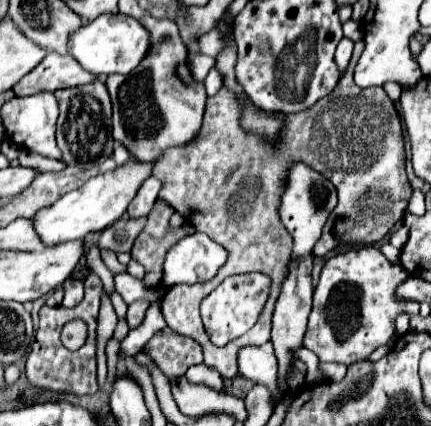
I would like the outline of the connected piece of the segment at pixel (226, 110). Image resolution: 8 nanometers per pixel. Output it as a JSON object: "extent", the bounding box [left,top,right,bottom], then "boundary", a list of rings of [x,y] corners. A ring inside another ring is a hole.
{"extent":[154,41,412,379],"boundary":[[[362,41],[354,44],[348,71],[340,77],[332,95],[320,99],[302,113],[278,115],[286,121],[286,127],[276,149],[242,131],[238,123],[240,107],[234,95],[220,89],[208,99],[204,121],[196,137],[186,145],[168,149],[154,167],[154,175],[164,183],[160,199],[188,219],[196,231],[206,233],[228,251],[226,267],[218,269],[216,277],[200,285],[174,285],[160,301],[166,325],[180,335],[196,339],[204,349],[204,363],[214,367],[224,379],[238,375],[240,347],[262,345],[270,339],[272,307],[286,275],[286,261],[290,255],[290,235],[276,215],[282,179],[288,173],[286,167],[294,161],[304,161],[316,171],[322,171],[338,189],[338,205],[324,227],[322,239],[314,247],[314,255],[326,255],[338,243],[376,243],[406,213],[412,187],[404,169],[406,153],[400,115],[382,87],[358,87],[354,83],[354,67],[364,48]],[[254,271],[272,279],[270,295],[258,317],[258,325],[216,349],[216,345],[206,341],[200,303],[224,281],[224,277]]]}

